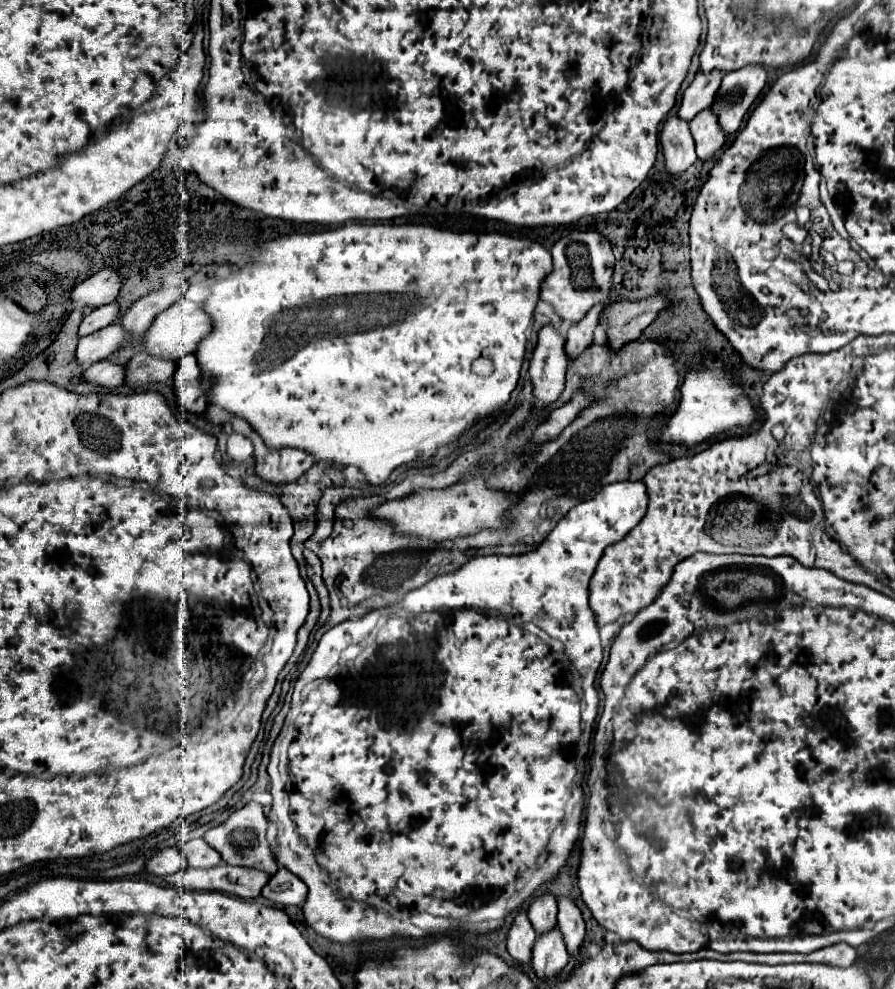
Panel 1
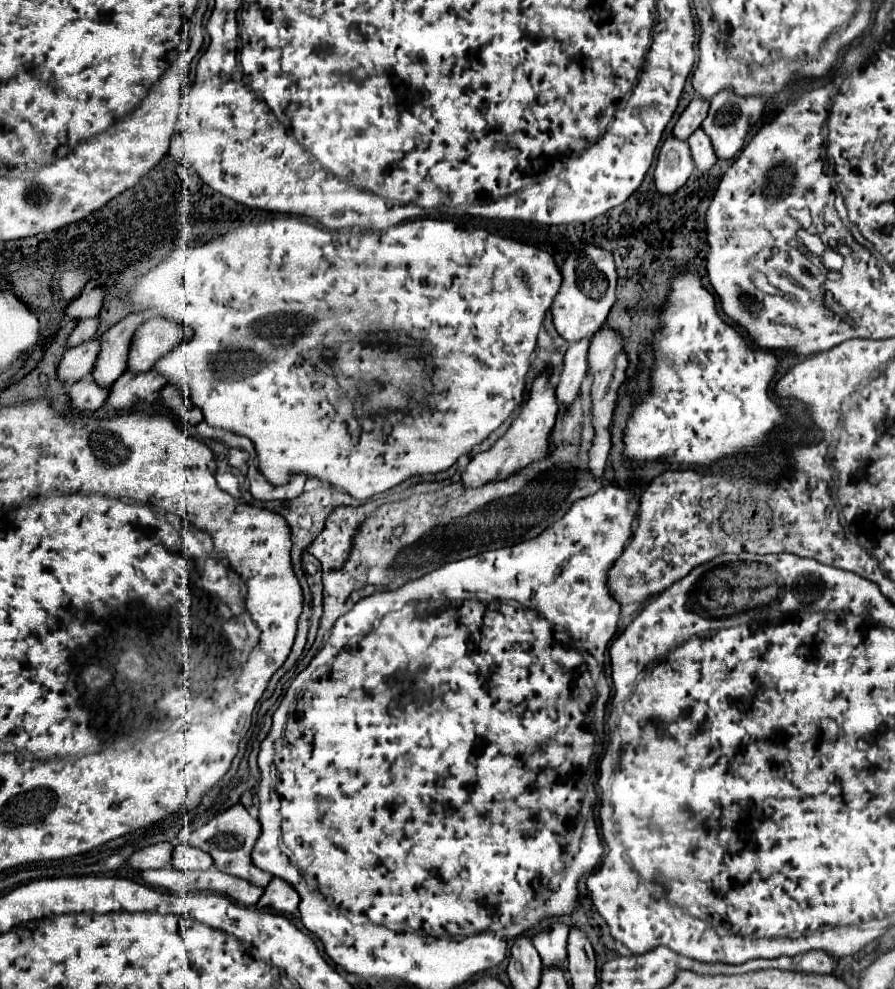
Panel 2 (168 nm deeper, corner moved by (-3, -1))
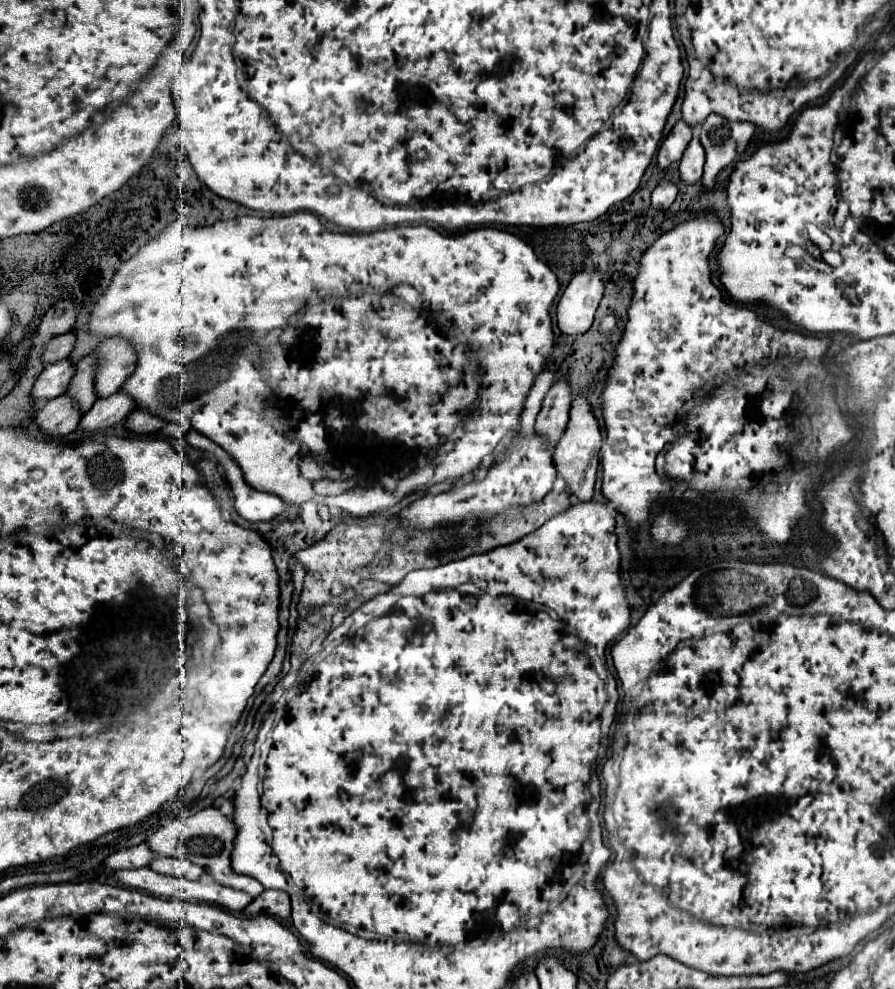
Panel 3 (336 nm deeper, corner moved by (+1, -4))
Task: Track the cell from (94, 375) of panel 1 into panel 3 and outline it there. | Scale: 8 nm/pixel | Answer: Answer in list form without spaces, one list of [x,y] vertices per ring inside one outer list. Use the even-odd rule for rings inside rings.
[[[59,395],[49,399],[43,409],[37,413],[39,427],[49,435],[67,435],[71,433],[81,421],[81,411],[73,397]]]

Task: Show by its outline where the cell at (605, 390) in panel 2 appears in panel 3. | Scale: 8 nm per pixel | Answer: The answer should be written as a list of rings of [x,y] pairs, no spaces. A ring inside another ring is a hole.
[[[581,393],[573,399],[567,429],[565,429],[561,441],[555,449],[555,467],[565,477],[565,481],[569,483],[573,495],[577,495],[583,501],[589,501],[593,497],[593,491],[595,491],[595,477],[597,477],[597,467],[599,467],[601,443],[603,443],[603,437],[601,437],[599,421],[595,419],[595,415],[591,411],[587,395]]]

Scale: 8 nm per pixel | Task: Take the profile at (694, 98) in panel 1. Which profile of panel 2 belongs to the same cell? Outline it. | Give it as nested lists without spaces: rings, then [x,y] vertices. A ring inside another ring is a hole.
[[[693,100],[685,112],[679,116],[675,128],[673,128],[673,136],[679,140],[687,140],[703,122],[703,118],[707,116],[709,104],[705,100]]]

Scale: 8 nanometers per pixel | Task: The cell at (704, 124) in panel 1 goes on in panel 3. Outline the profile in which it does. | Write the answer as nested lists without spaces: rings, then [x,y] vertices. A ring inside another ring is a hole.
[[[695,135],[681,157],[681,165],[679,165],[681,179],[685,183],[697,183],[703,175],[703,165],[705,165],[705,149],[699,143],[699,137]]]

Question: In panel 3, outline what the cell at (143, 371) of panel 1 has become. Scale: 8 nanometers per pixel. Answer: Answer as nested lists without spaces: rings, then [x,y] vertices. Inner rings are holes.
[[[117,391],[109,397],[99,397],[93,407],[81,417],[81,427],[87,431],[107,429],[121,419],[125,419],[135,409],[135,401],[131,395]]]

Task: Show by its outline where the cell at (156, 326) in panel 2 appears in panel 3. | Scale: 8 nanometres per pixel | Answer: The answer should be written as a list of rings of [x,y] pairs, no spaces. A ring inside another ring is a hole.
[[[123,337],[103,339],[97,351],[101,353],[101,361],[97,367],[95,389],[99,397],[109,397],[111,393],[119,391],[129,375],[135,371],[137,351],[133,349],[131,341]]]

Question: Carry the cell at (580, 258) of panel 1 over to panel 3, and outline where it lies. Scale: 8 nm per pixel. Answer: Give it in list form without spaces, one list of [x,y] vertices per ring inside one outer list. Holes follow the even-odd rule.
[[[595,269],[573,275],[557,303],[557,327],[563,335],[583,335],[589,331],[603,299],[603,289],[603,277]]]

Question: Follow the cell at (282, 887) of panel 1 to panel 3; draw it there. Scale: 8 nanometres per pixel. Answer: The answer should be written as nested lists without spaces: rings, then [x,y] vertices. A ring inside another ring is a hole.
[[[263,891],[259,897],[255,897],[251,901],[251,905],[247,905],[245,913],[269,913],[269,915],[277,915],[287,919],[291,915],[291,903],[289,903],[289,895],[285,891]]]

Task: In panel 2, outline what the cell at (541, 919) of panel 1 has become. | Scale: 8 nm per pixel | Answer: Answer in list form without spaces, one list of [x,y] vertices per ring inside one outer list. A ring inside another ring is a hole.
[[[553,924],[551,930],[539,934],[533,940],[543,966],[547,968],[565,968],[567,966],[567,934],[569,928],[563,924]]]

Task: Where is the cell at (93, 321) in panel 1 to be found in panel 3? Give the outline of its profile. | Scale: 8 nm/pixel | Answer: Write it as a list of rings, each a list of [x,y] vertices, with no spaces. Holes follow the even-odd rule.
[[[63,333],[59,337],[53,337],[49,343],[47,343],[47,349],[43,353],[43,363],[49,365],[49,363],[55,363],[55,361],[61,361],[61,359],[67,359],[75,347],[75,333]]]

